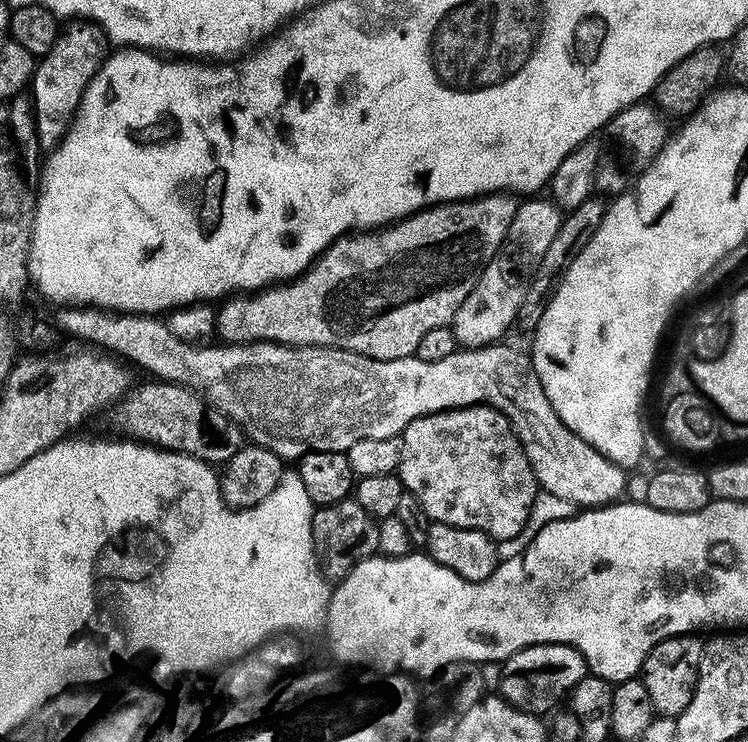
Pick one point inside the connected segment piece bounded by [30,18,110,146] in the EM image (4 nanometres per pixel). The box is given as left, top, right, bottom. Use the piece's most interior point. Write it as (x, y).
(62, 74)

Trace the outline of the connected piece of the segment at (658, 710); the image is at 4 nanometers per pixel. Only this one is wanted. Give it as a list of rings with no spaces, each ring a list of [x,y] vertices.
[[[672,632],[654,641],[640,659],[634,673],[634,683],[646,698],[646,706],[653,720],[683,721],[696,693],[696,683],[700,680],[700,657],[704,655],[705,645],[705,641],[700,639],[694,632]]]

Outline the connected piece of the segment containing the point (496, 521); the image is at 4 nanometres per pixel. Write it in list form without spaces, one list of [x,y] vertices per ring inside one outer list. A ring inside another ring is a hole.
[[[487,406],[435,412],[433,416],[419,416],[406,425],[398,475],[400,483],[424,508],[429,521],[455,528],[477,528],[487,536],[505,540],[514,539],[524,529],[538,491],[536,475],[512,425],[503,414]]]

